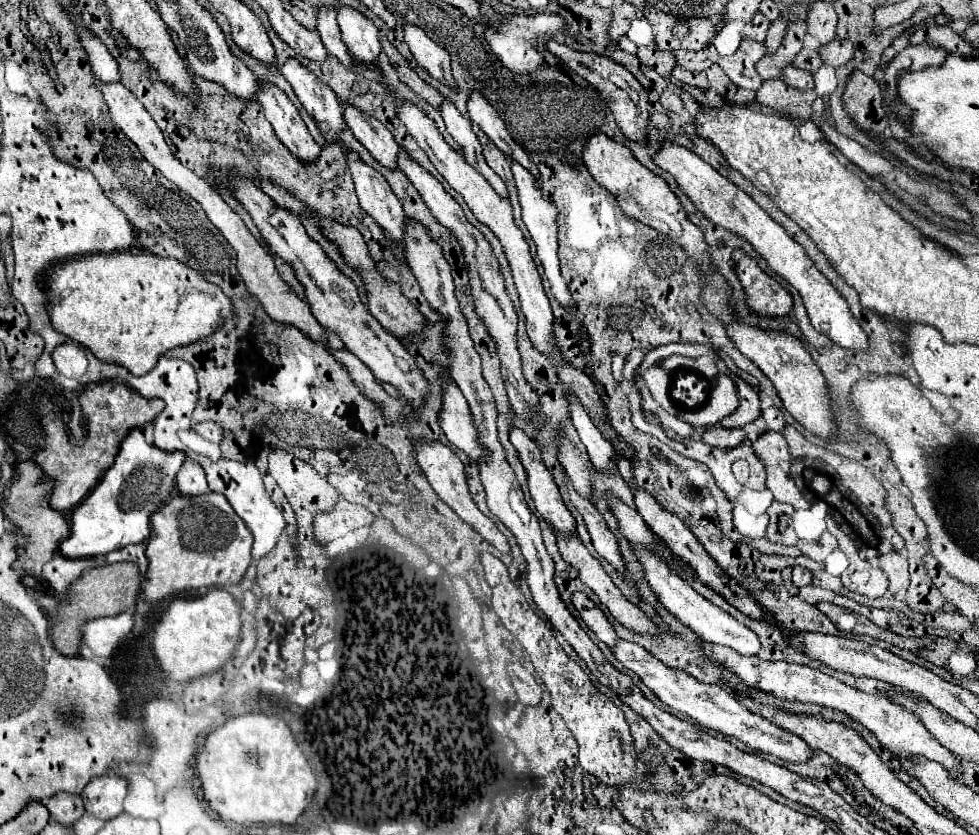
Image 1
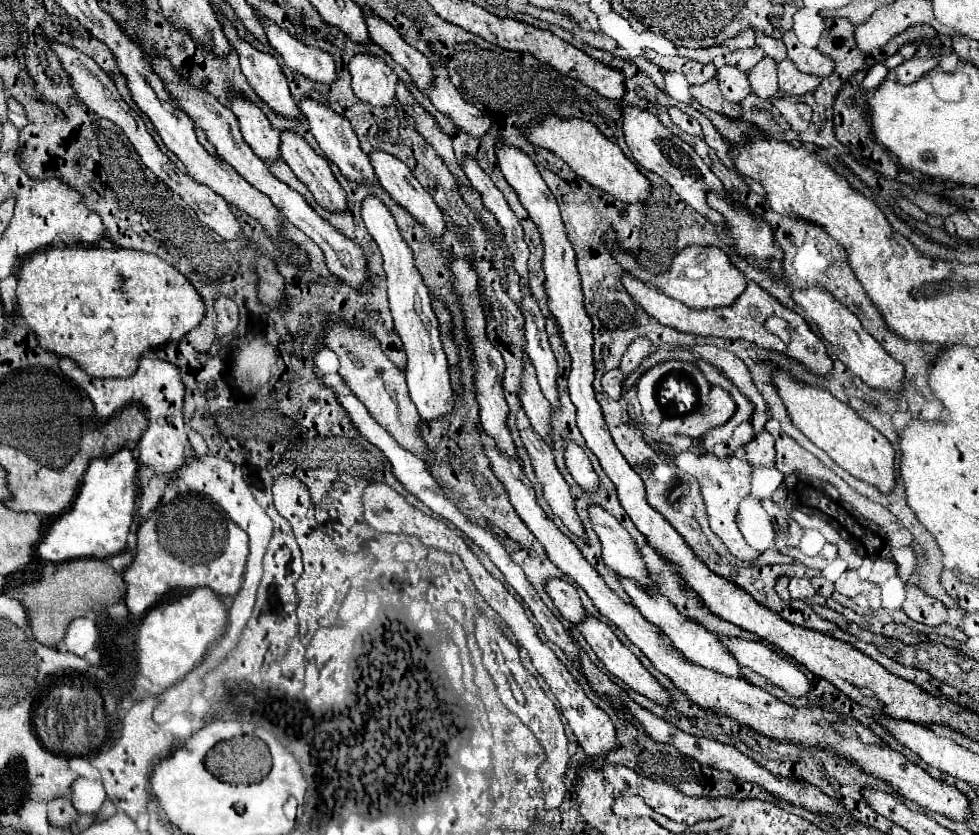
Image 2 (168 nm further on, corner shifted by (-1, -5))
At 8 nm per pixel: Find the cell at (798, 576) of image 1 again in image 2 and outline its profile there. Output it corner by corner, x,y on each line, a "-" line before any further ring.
792,578
790,580
790,596
794,600
808,600
816,594
816,590
812,588
808,578

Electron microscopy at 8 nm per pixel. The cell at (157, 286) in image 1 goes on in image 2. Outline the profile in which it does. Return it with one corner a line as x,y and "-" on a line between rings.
86,244
50,246
48,250
38,250
38,252
30,254
20,264
16,280
18,280
18,286
16,286
18,314
24,318
24,322
28,324
28,328
36,334
38,346
42,350
46,350
46,352
56,354
56,356
72,358
84,372
88,372
90,376
96,376
96,378
128,378
130,374
136,372
138,360
140,360
140,356
144,352
148,352
150,348
156,348
156,346
160,346
164,342
176,342
176,340
180,340
204,316
202,298
198,298
198,292
194,290
194,286
190,286
190,282
178,270
174,270
168,262
156,258
154,254
146,254
146,252
138,252
138,250
126,250
126,248
118,248
118,246
110,246
110,248
108,246
106,248
104,246
86,246

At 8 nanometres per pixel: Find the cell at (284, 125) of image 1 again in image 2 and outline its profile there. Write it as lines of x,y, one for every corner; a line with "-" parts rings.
282,132
282,158
298,176
300,182
308,186
314,200
330,212
348,210
348,200
344,188
334,178
328,162
318,156
304,138
292,132

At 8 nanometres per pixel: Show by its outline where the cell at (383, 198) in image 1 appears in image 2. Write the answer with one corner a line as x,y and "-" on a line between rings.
368,196
362,202
362,218
364,218
368,234
376,240
384,260
384,270
388,276
390,314
394,318
396,332
402,338
402,344
408,356
406,380
410,388
410,398
424,420
440,418
448,410
452,410
454,400
452,400
452,388
450,388
450,376
448,376
448,362
440,342
440,324
436,314
432,312
428,288
424,286
412,262
412,252
408,250
408,244
404,242
404,238
400,238
400,232
396,230
396,222
390,210
378,198

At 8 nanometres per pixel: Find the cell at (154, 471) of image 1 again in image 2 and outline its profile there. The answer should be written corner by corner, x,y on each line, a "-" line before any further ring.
120,448
108,458
92,460
70,510
56,518
44,532
36,544
36,556
46,562
60,564
76,558
106,560
122,552
126,548
130,524
136,512
136,474
138,462
128,448

